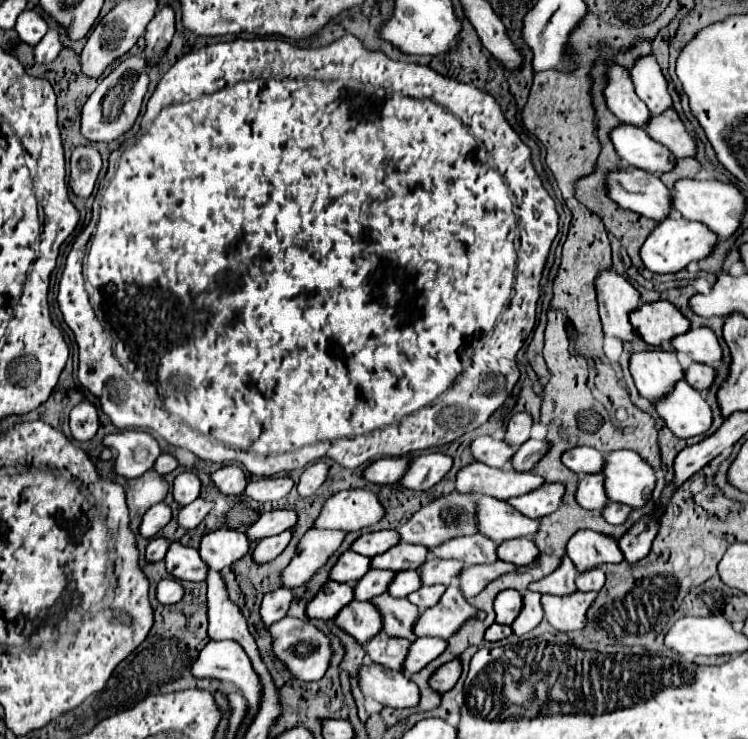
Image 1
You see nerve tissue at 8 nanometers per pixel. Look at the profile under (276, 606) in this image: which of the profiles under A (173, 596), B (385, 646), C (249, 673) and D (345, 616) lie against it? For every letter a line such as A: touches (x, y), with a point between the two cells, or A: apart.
A: apart
B: apart
C: apart
D: apart

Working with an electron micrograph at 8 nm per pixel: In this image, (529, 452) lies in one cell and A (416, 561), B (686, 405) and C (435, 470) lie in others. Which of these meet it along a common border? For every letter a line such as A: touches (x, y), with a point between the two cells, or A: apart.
A: apart
B: apart
C: apart

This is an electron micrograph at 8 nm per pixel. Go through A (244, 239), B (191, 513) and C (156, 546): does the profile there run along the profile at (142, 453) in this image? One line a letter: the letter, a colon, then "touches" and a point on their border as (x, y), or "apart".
A: touches (132, 429)
B: apart
C: apart

